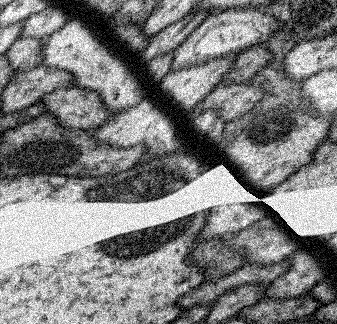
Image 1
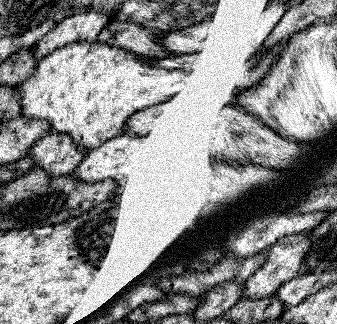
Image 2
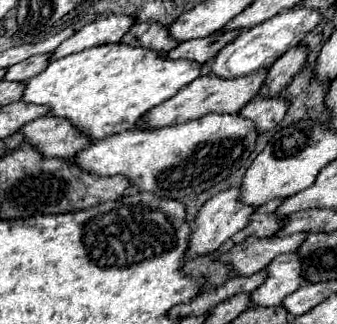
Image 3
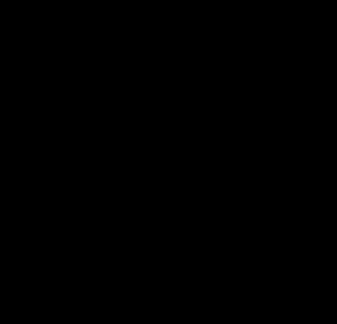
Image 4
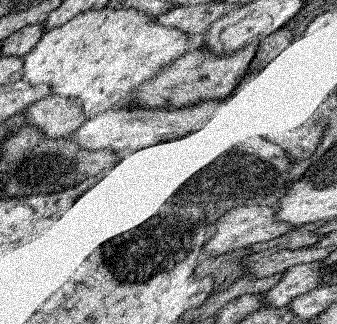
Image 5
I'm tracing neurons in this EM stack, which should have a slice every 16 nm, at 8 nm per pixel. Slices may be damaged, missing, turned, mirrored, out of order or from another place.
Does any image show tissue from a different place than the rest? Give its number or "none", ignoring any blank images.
none

